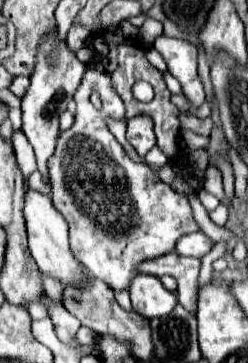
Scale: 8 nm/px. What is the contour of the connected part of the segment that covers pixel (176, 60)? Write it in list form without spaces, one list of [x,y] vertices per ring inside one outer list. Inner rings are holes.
[[[165,34],[157,36],[153,46],[165,58],[167,70],[181,82],[183,94],[195,108],[205,102],[205,90],[197,76],[197,48],[181,38],[169,38]]]

